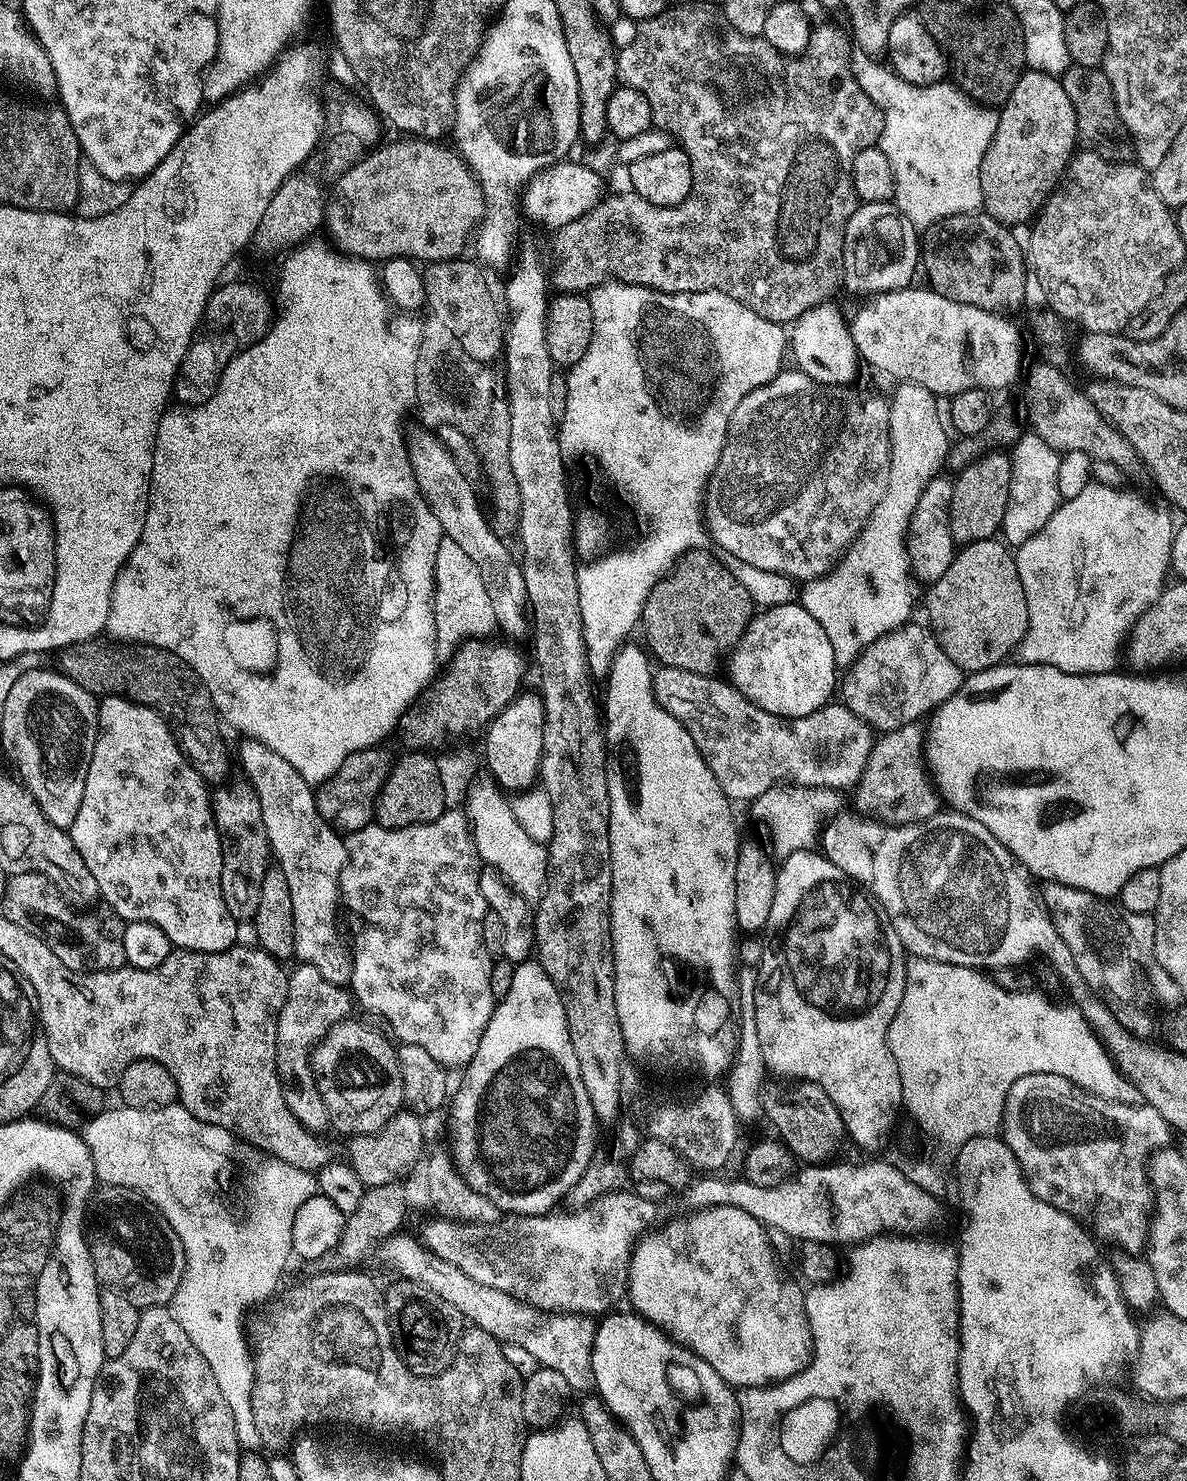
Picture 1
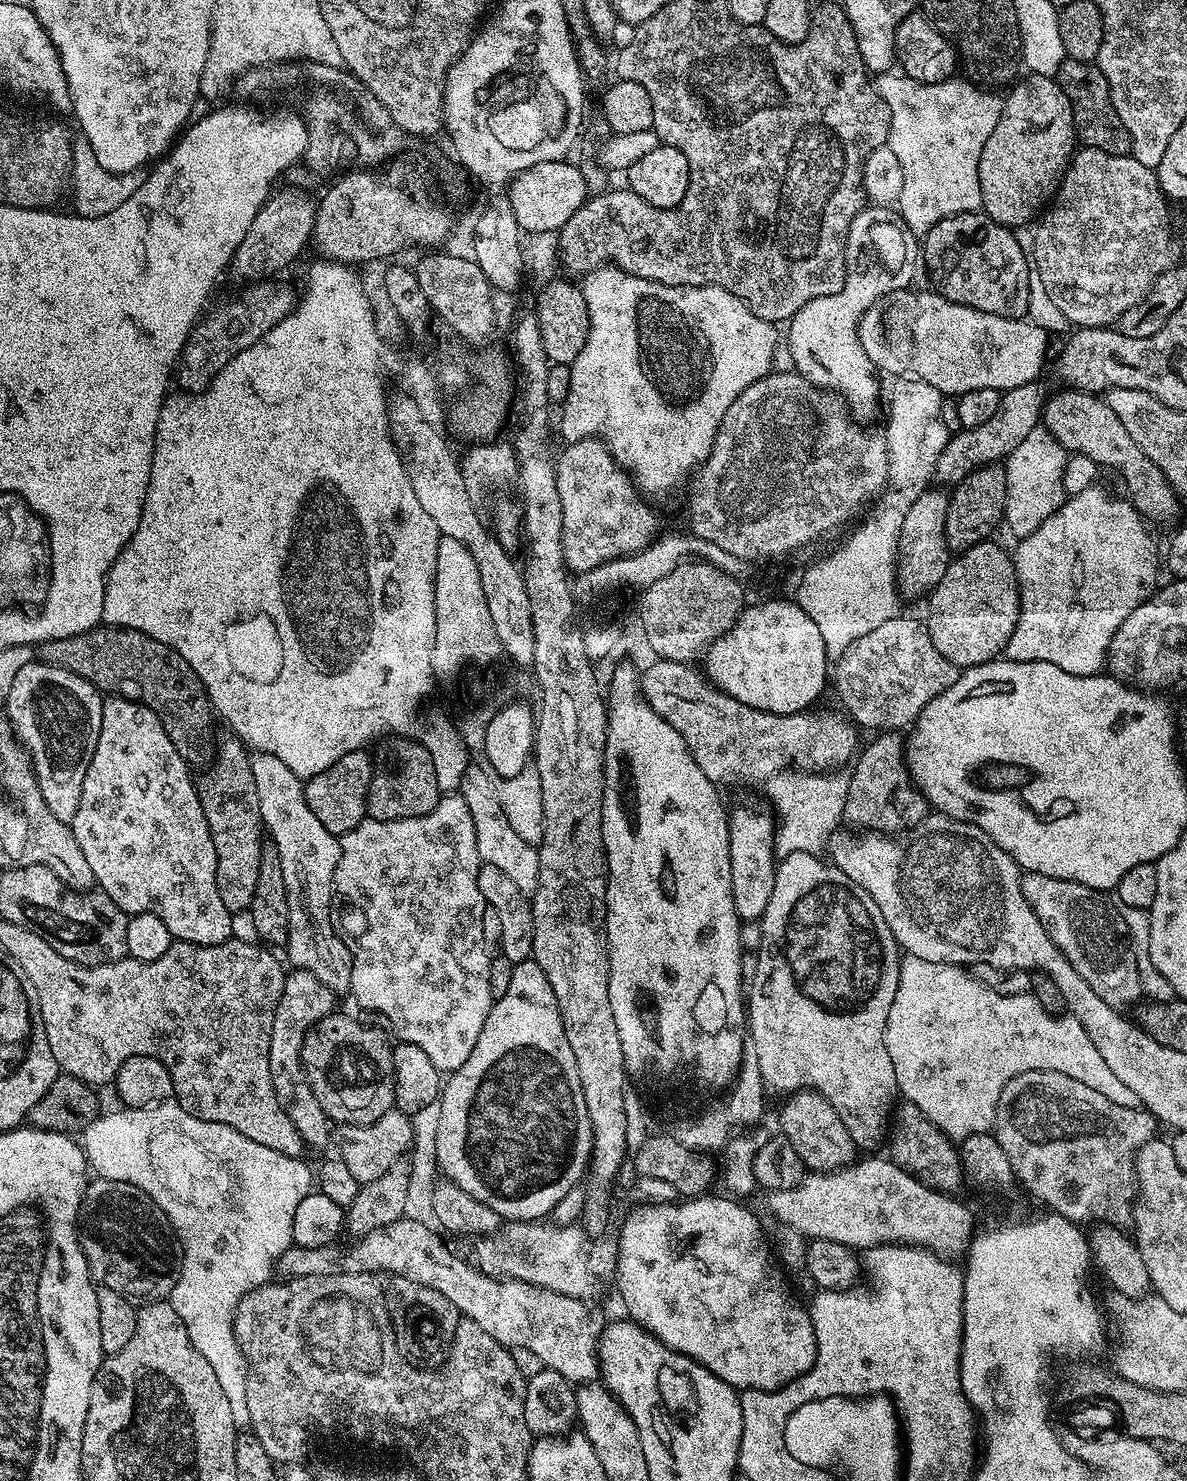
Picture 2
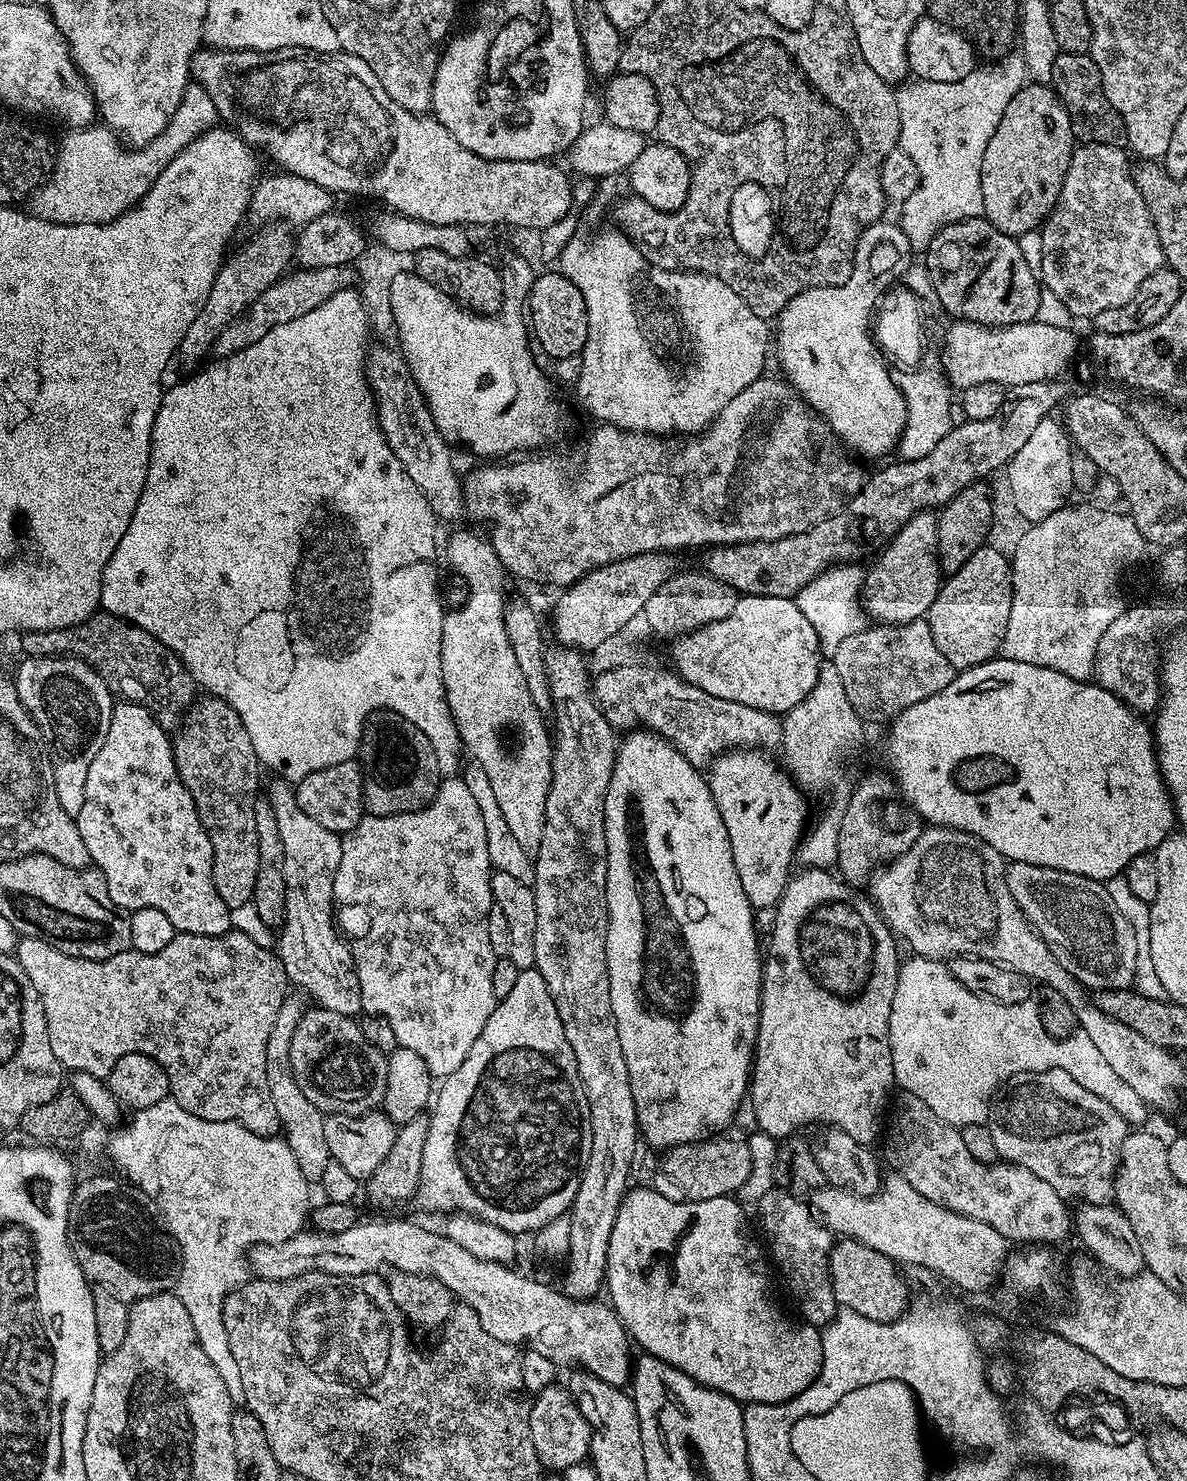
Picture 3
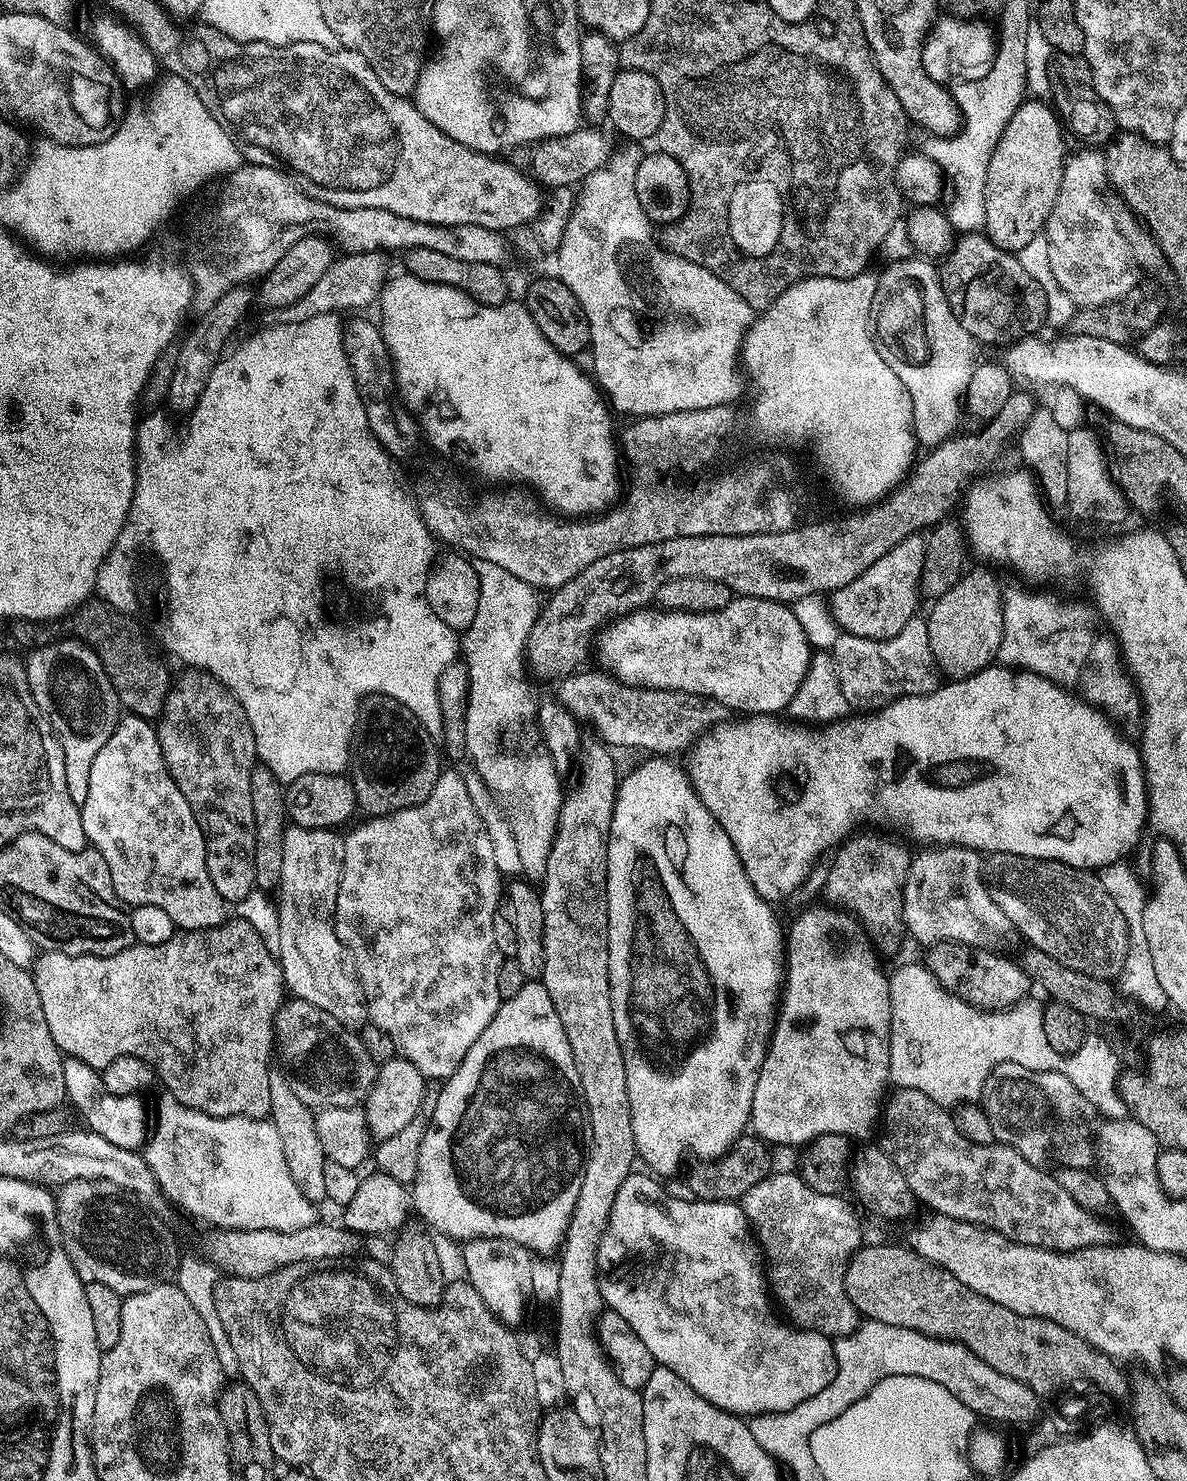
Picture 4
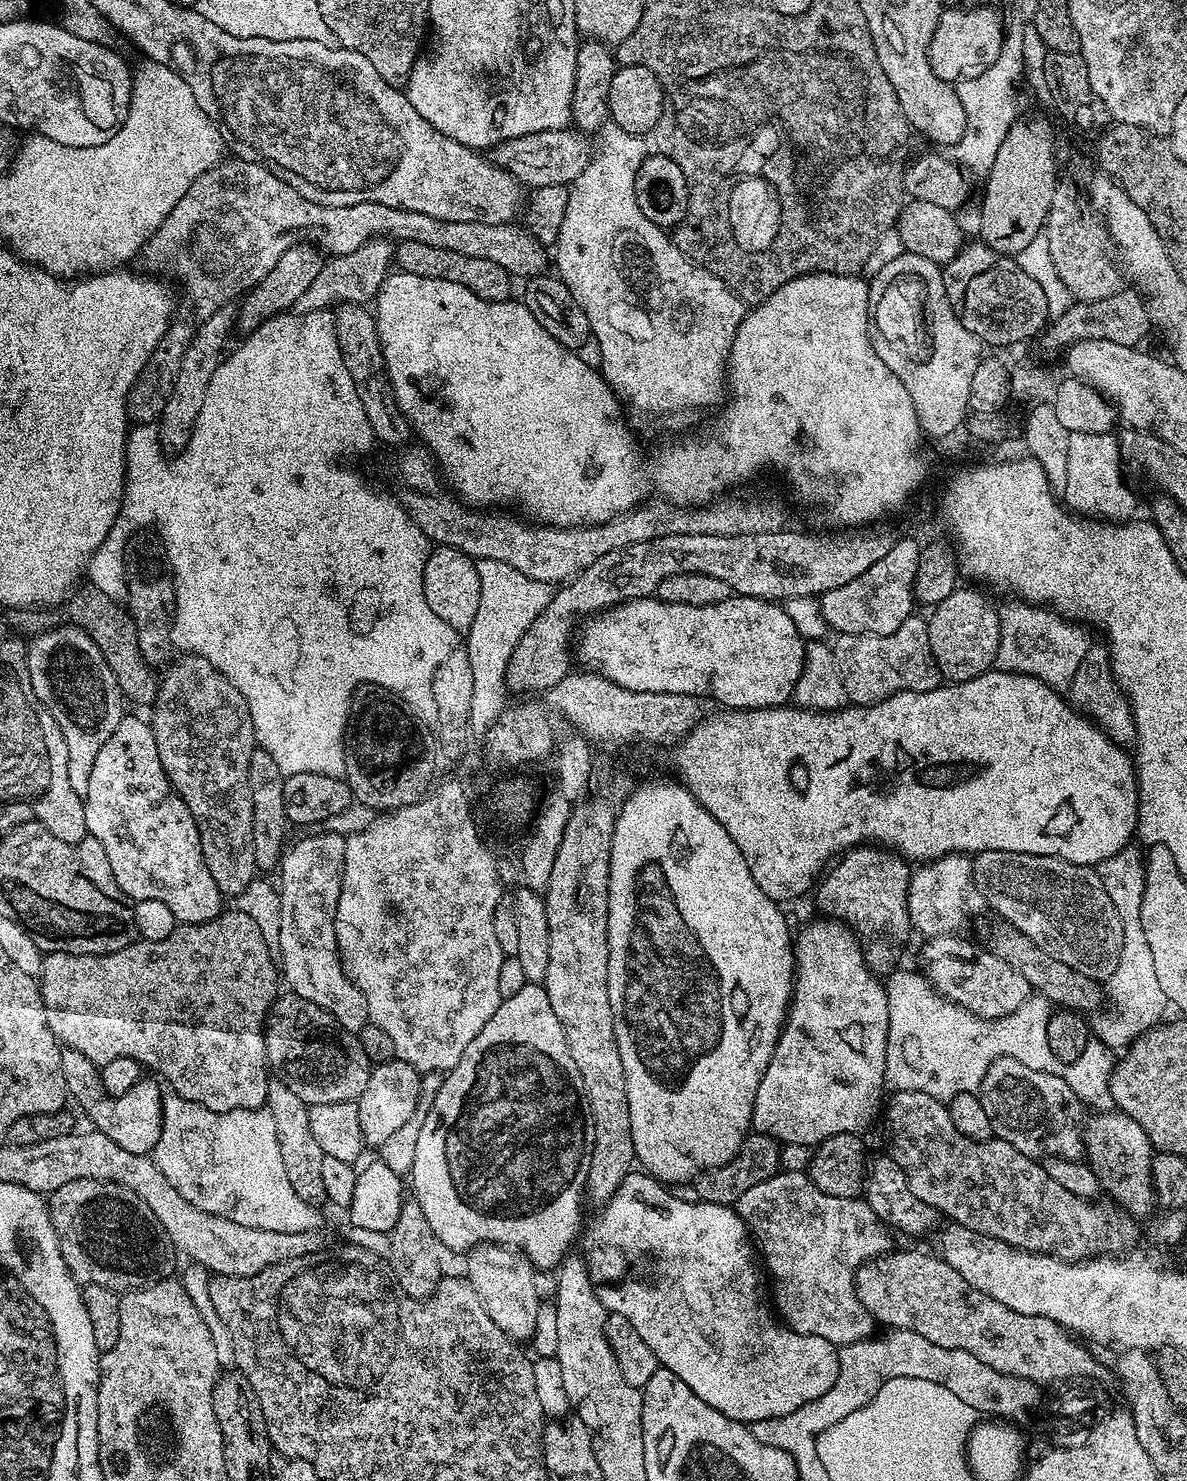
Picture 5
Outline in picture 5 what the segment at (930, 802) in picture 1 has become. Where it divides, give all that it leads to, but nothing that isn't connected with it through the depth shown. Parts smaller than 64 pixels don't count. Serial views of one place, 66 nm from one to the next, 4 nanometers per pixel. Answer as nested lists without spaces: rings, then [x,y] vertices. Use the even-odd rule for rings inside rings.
[[[857,846],[843,853],[827,869],[826,875],[815,889],[816,904],[824,911],[821,913],[825,917],[847,924],[855,932],[860,947],[864,949],[868,969],[881,978],[887,978],[897,971],[899,964],[896,963],[904,952],[904,943],[907,942],[908,935],[913,935],[914,932],[912,919],[908,913],[909,875],[910,864],[904,857],[883,846]]]

